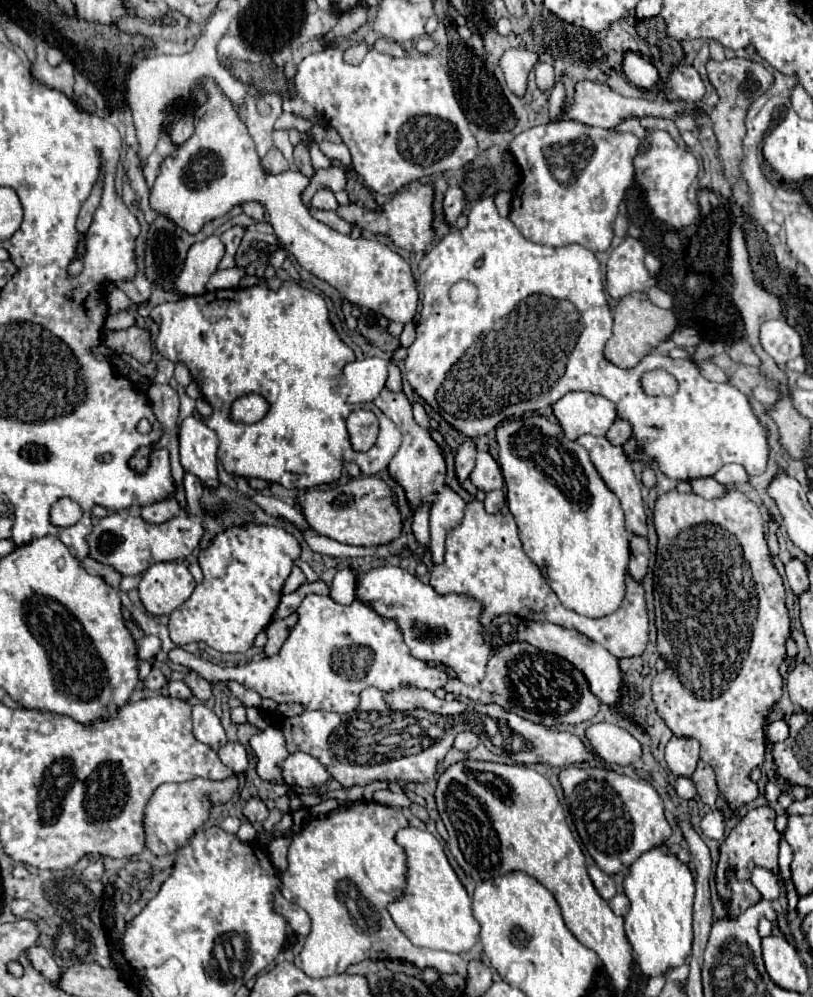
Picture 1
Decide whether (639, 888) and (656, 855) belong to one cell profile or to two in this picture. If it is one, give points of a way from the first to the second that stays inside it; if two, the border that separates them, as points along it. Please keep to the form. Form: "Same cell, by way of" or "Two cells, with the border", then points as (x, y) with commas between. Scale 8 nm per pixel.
Same cell, by way of (646, 872)

